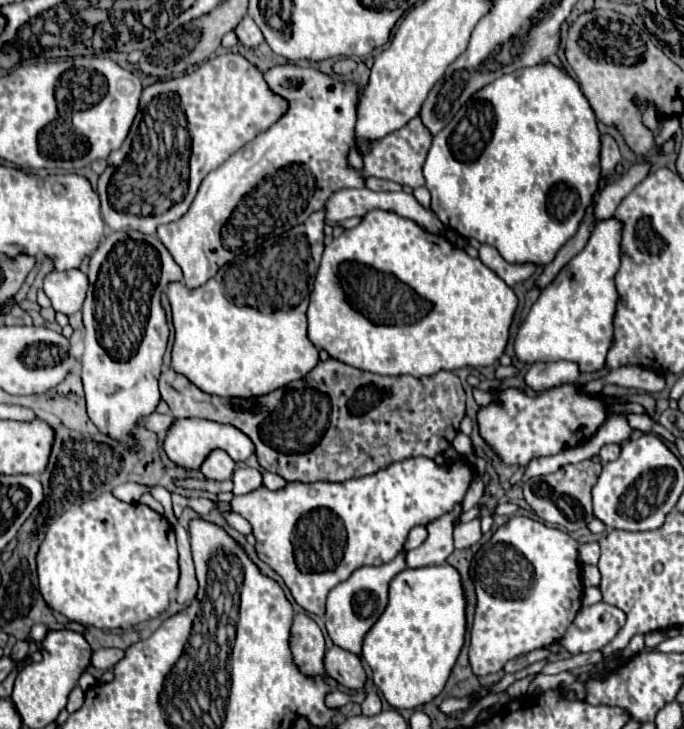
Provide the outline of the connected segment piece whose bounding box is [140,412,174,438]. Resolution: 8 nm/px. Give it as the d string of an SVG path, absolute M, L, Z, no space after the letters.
M152 412L150 416L146 416L146 418L142 418L142 426L144 428L148 428L148 430L152 430L152 432L156 432L160 438L164 438L164 434L166 434L166 430L168 430L168 426L174 422L174 418L172 416L168 416L168 414L158 414L158 412Z

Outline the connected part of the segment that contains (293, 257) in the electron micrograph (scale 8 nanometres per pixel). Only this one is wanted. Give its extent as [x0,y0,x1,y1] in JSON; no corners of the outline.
[168,210,326,398]

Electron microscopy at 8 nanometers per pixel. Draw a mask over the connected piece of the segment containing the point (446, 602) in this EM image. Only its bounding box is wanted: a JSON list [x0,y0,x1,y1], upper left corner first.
[362,564,466,710]

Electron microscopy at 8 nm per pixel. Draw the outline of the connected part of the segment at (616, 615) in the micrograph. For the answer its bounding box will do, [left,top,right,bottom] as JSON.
[560,602,626,654]

